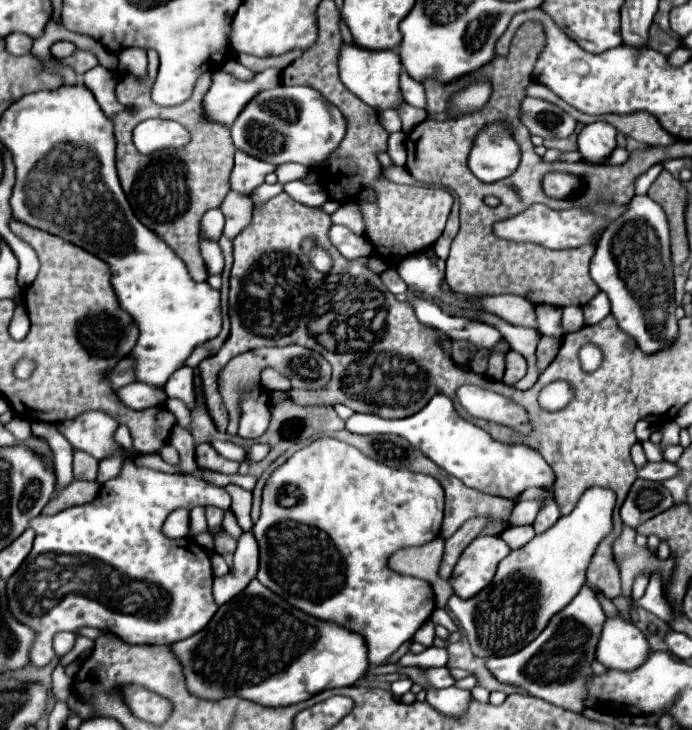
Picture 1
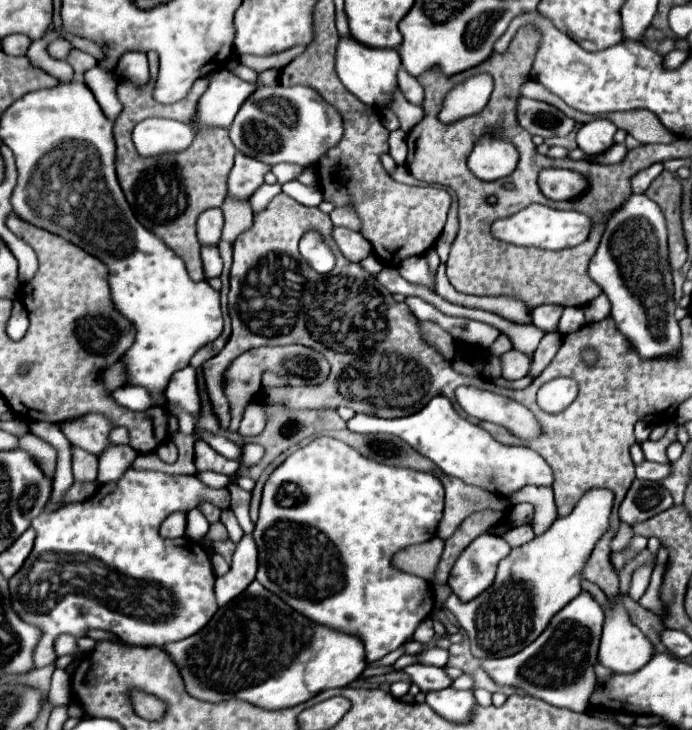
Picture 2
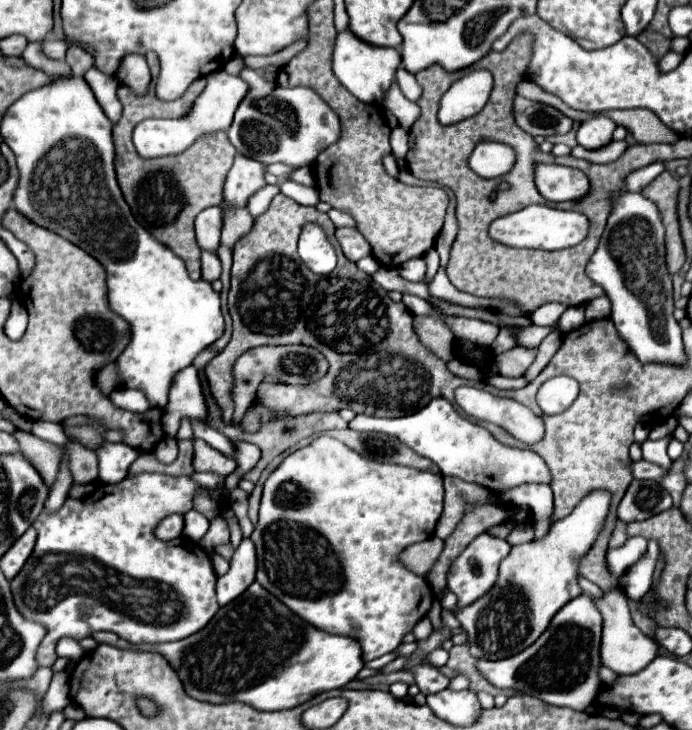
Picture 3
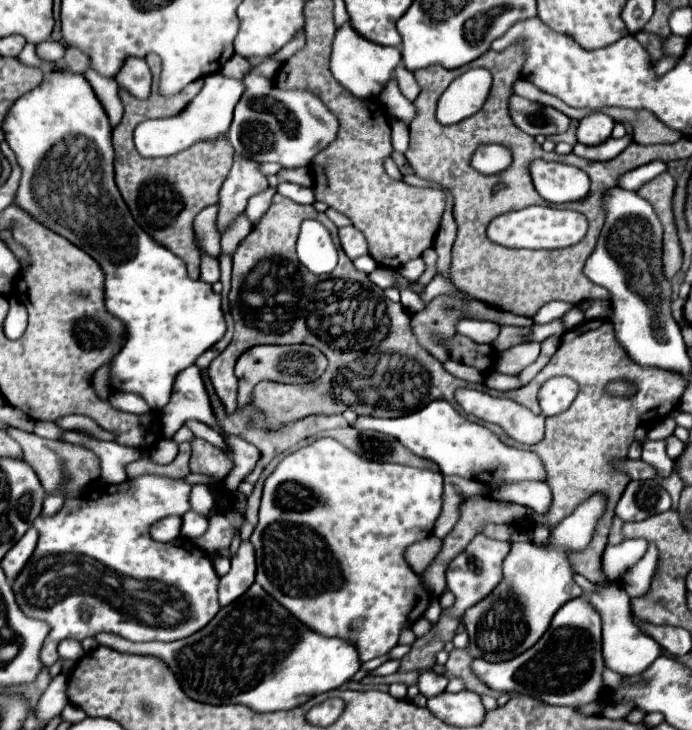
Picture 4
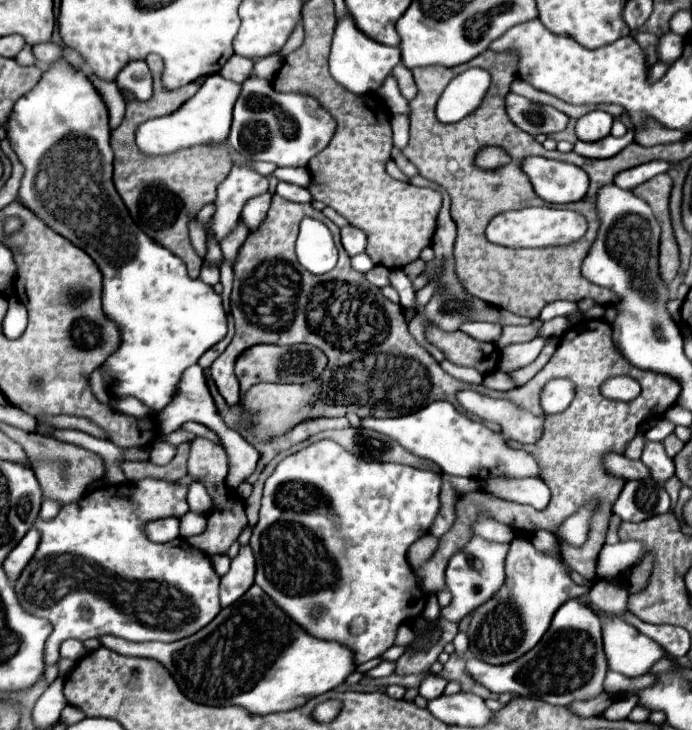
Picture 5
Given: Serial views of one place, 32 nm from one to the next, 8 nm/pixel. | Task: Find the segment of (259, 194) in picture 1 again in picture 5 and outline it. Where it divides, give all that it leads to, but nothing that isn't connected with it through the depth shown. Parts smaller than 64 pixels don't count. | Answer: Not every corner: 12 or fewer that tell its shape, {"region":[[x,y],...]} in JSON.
{"region":[[260,194],[244,204],[240,220],[256,232],[272,196]]}

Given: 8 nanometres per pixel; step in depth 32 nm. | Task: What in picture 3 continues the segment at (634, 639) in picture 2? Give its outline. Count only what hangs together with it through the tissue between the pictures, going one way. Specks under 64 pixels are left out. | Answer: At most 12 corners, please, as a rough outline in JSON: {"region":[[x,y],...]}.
{"region":[[628,596],[592,598],[604,618],[602,664],[644,670],[658,654],[630,616]]}

